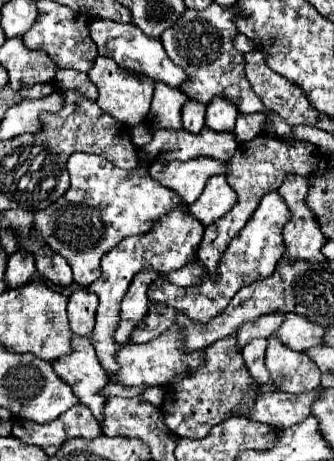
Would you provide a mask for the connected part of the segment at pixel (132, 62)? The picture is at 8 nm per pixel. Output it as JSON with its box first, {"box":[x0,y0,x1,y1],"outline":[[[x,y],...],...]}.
{"box":[90,18,186,88],"outline":[[[100,18],[100,20],[94,20],[90,24],[90,38],[96,42],[100,56],[112,58],[124,70],[146,74],[154,82],[164,82],[164,84],[174,86],[174,88],[178,88],[186,80],[184,70],[168,60],[160,38],[148,38],[134,24],[122,24],[122,22],[112,22],[112,20],[102,20]]]}

